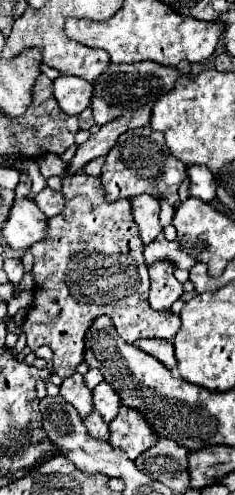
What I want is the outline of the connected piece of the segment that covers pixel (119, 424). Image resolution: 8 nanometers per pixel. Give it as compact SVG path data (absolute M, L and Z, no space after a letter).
M126 404L120 406L118 416L110 422L110 440L114 448L120 448L128 454L130 460L140 456L144 450L152 448L158 442L158 434L146 420L146 416Z

